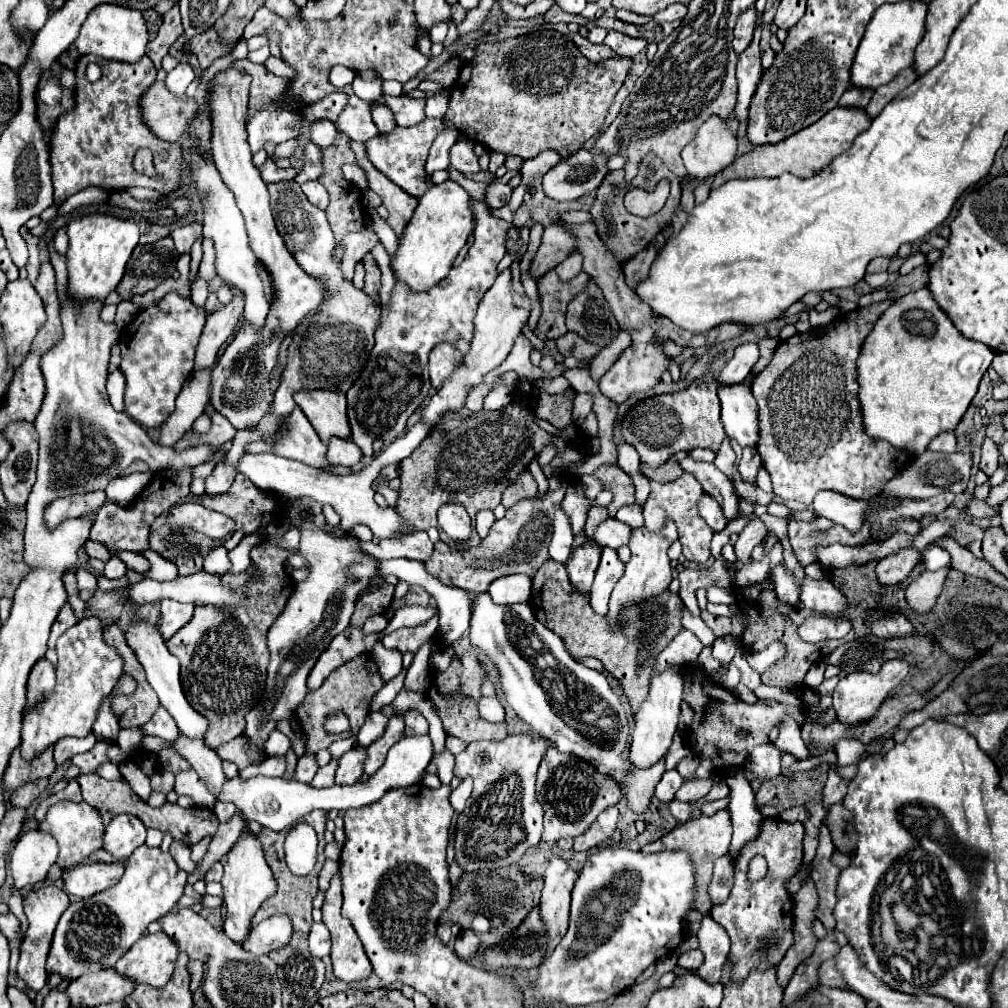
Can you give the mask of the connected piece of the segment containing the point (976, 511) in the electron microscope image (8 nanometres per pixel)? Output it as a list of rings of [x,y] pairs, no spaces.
[[[969,501],[965,515],[969,519],[983,519],[983,517],[993,517],[999,511],[999,507],[989,507],[985,501]]]

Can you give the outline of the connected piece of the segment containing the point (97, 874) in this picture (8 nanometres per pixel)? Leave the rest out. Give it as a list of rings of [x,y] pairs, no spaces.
[[[85,863],[73,869],[63,869],[61,881],[69,895],[87,899],[107,887],[113,887],[125,871],[125,863]]]

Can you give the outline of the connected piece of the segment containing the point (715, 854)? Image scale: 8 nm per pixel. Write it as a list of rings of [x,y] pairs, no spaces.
[[[721,809],[717,811],[715,815],[707,817],[707,815],[701,815],[697,819],[691,819],[691,821],[685,821],[685,823],[679,823],[671,833],[663,835],[661,839],[645,845],[643,849],[647,853],[655,853],[655,851],[665,851],[665,849],[685,849],[691,853],[691,859],[693,859],[693,865],[695,865],[695,893],[697,893],[697,901],[695,901],[695,909],[703,915],[709,915],[713,903],[709,899],[709,893],[707,893],[707,887],[709,887],[709,881],[711,881],[711,873],[713,873],[713,861],[727,855],[729,853],[729,845],[731,845],[731,813],[729,809]]]

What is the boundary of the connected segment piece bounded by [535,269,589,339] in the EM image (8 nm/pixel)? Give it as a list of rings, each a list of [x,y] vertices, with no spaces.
[[[551,269],[537,281],[537,291],[541,299],[541,317],[535,327],[535,335],[539,339],[555,339],[565,335],[565,309],[567,303],[577,295],[581,289],[585,289],[585,283],[589,281],[589,275],[581,271],[575,279],[563,283],[557,279],[555,271]]]

